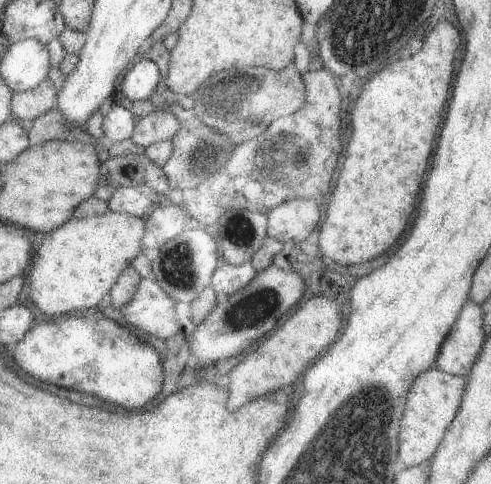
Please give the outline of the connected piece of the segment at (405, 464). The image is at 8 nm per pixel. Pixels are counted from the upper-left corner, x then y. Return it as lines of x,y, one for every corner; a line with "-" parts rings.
427,370
423,374
419,374
407,394
405,394
405,406
403,406
403,414
401,414
401,426
399,426
399,450
397,450
397,462
399,468
413,468
419,466
423,462
427,462
433,452
437,450
439,442
443,440
443,434
447,430
447,426
453,422
457,408
461,404
463,392
467,386
467,376
451,376
445,374
441,370

